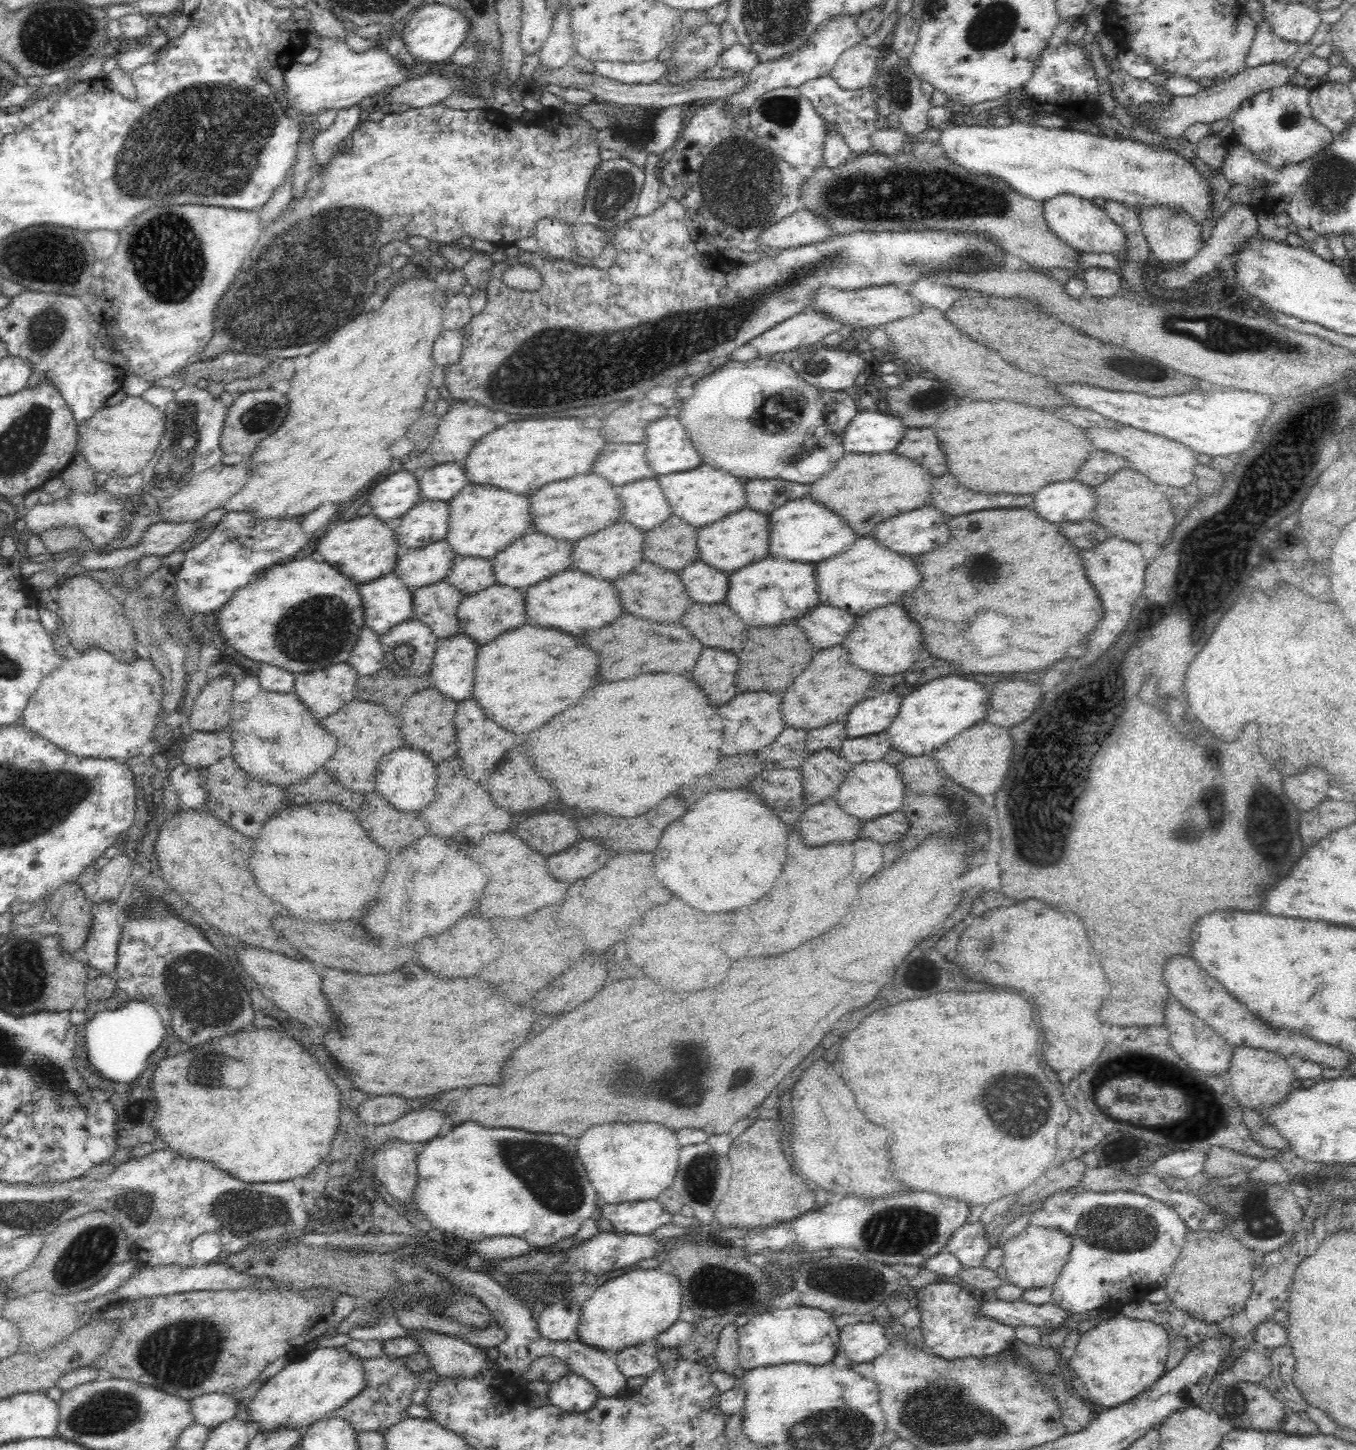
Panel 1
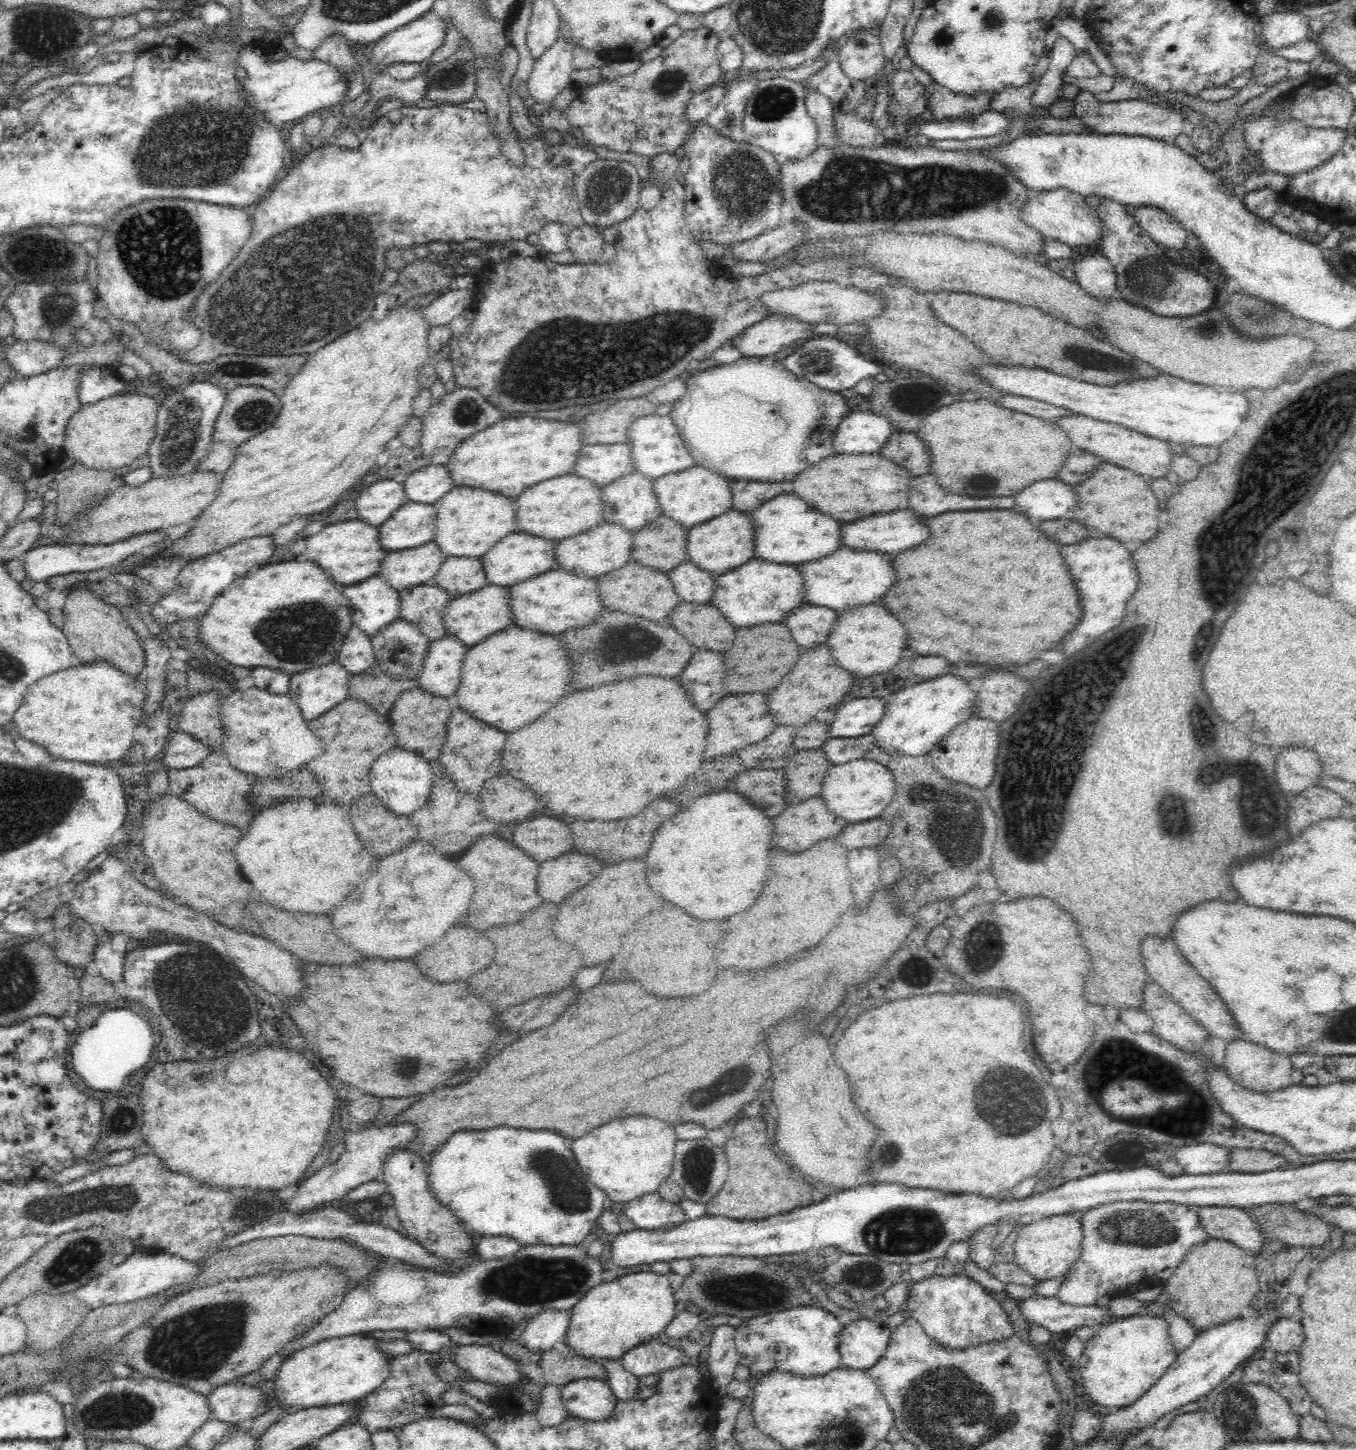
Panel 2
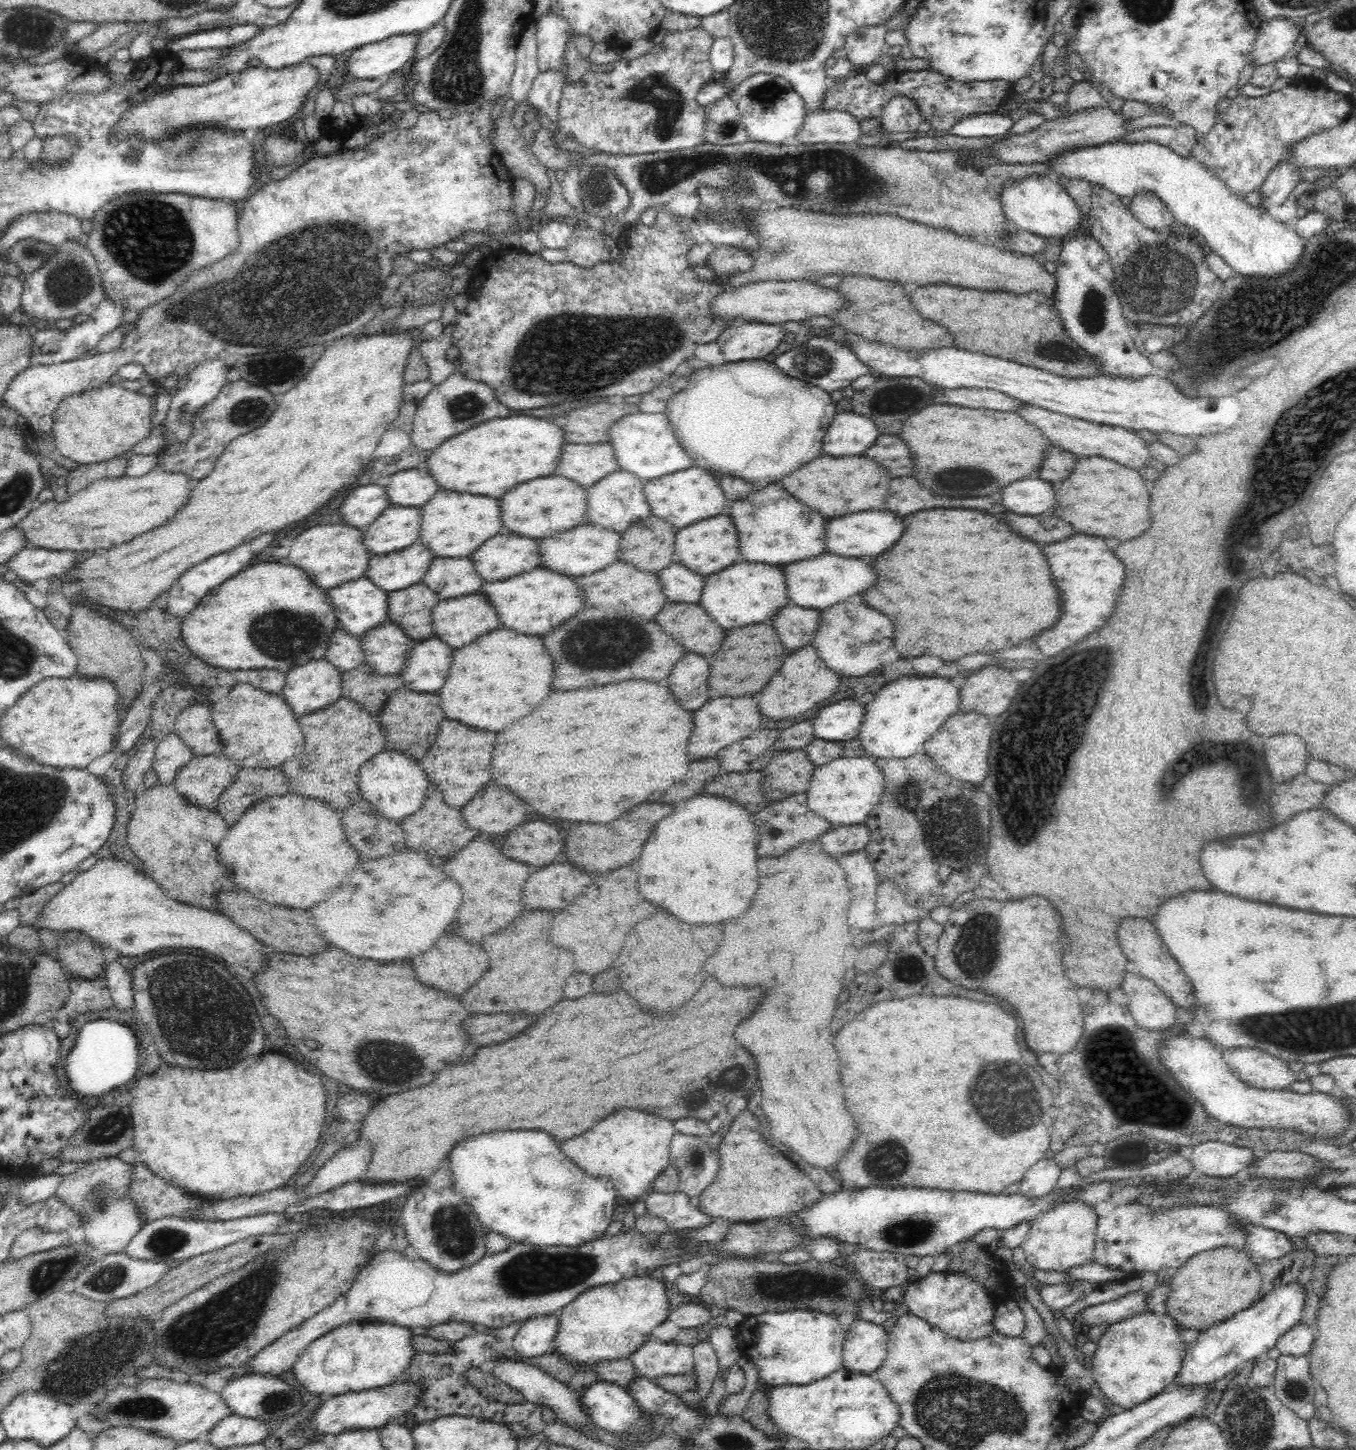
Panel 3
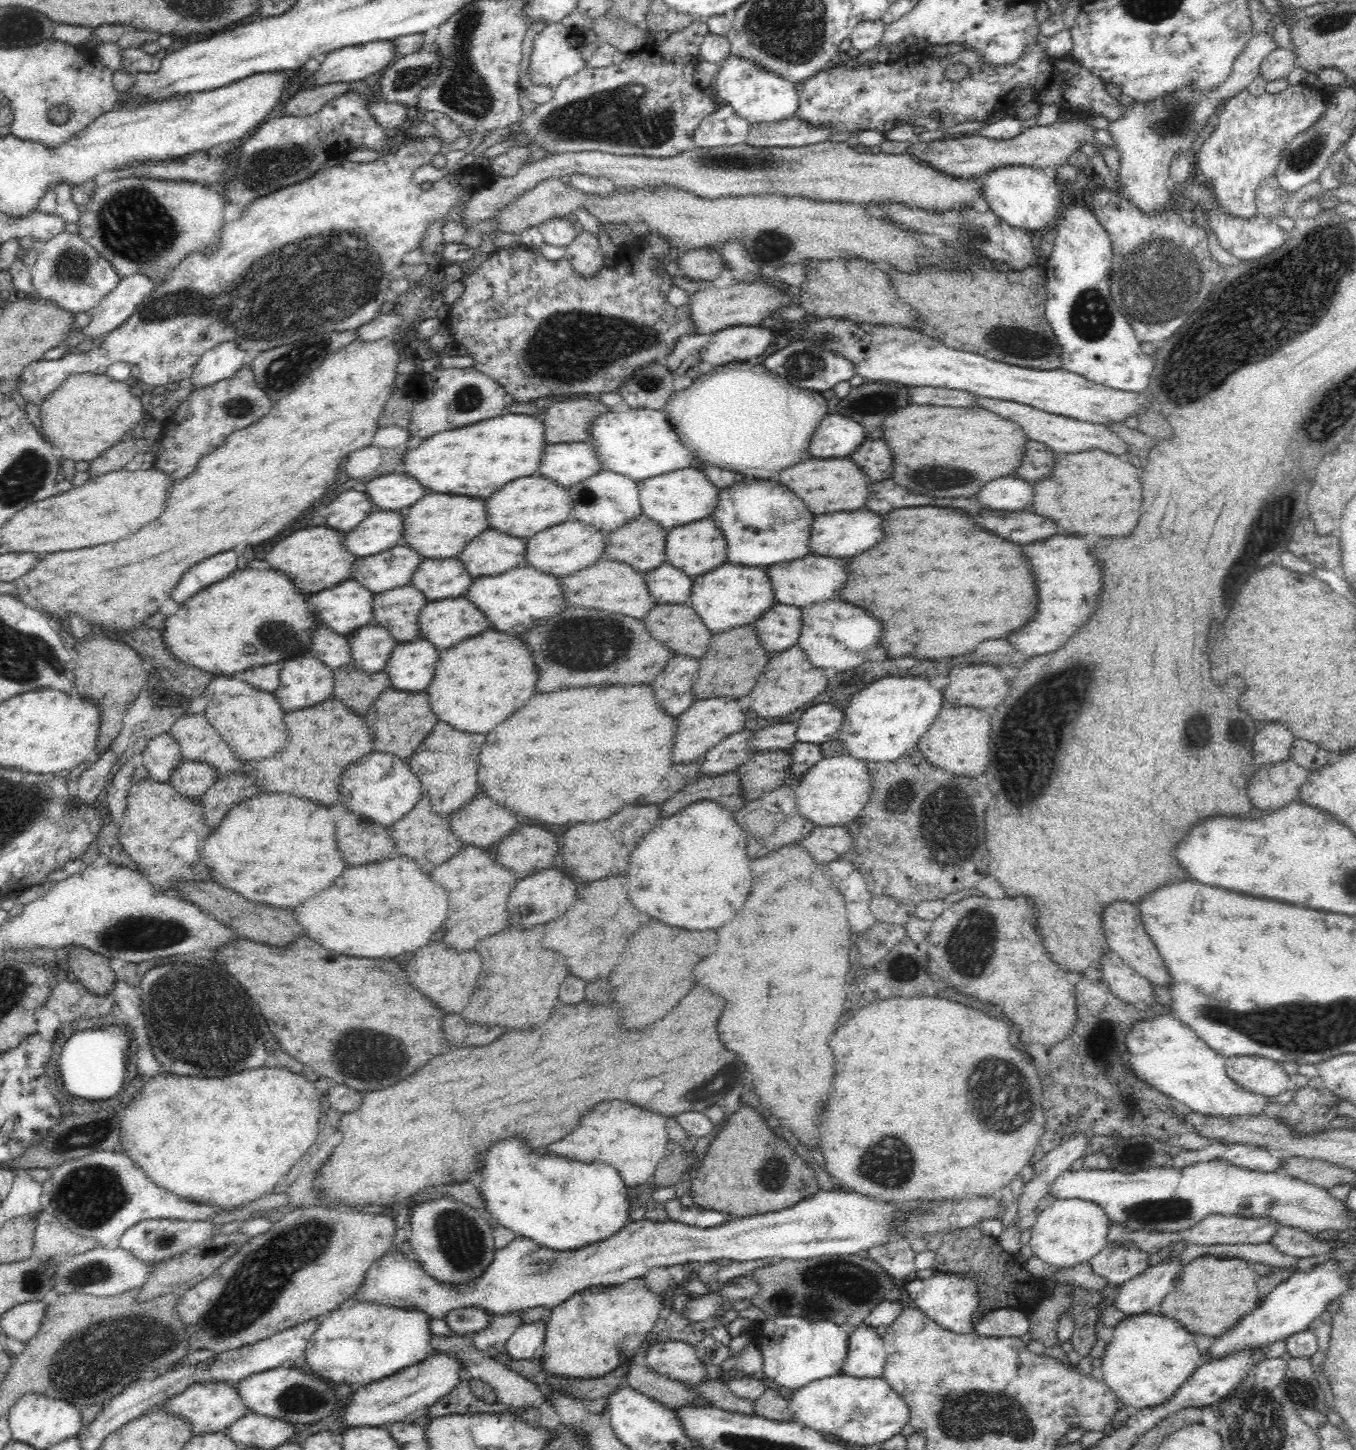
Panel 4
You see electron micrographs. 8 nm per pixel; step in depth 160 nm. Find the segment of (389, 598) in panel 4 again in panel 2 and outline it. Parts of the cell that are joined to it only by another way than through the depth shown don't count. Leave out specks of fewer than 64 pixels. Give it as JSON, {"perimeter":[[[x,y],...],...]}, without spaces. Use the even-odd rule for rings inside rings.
{"perimeter":[[[426,584],[399,591],[400,616],[416,625],[431,641],[448,635],[443,621],[447,604],[454,600],[449,592],[438,585]]]}

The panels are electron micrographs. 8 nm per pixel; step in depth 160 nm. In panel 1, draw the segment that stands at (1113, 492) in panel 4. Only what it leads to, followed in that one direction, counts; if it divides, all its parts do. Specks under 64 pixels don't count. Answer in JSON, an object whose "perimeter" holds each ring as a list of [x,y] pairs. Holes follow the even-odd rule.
{"perimeter":[[[1122,470],[1114,473],[1104,484],[1092,488],[1096,494],[1096,508],[1092,510],[1088,520],[1098,520],[1102,526],[1110,528],[1116,534],[1122,534],[1130,542],[1154,542],[1164,544],[1166,536],[1170,534],[1172,526],[1176,524],[1172,504],[1160,486],[1152,484],[1146,476],[1134,470]]]}

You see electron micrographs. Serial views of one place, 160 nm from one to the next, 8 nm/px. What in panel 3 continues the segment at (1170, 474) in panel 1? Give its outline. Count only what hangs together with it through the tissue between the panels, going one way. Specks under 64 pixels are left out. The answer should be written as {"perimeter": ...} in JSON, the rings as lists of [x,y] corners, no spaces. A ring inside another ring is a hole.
{"perimeter":[[[1033,405],[1022,407],[1017,414],[1026,418],[1036,428],[1040,428],[1042,434],[1046,434],[1052,444],[1078,457],[1100,456],[1122,464],[1122,466],[1128,466],[1128,468],[1144,468],[1152,462],[1149,446],[1134,431],[1118,426],[1094,424],[1087,420],[1074,419]]]}

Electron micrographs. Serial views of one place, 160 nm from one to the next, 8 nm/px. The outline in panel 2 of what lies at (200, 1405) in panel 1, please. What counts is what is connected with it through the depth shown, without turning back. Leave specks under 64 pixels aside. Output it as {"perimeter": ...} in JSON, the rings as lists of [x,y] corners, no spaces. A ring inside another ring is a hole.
{"perimeter":[[[234,1383],[217,1387],[206,1396],[210,1418],[236,1425],[244,1419],[253,1419],[271,1407],[271,1396],[266,1386],[251,1387]]]}

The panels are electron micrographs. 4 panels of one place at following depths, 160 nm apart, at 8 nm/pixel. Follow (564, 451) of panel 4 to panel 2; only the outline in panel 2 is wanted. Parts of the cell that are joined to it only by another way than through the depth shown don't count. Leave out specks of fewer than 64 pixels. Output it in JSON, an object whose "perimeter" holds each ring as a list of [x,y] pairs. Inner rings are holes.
{"perimeter":[[[593,444],[580,449],[574,475],[593,480],[601,487],[608,486],[621,476],[636,472],[631,444]]]}

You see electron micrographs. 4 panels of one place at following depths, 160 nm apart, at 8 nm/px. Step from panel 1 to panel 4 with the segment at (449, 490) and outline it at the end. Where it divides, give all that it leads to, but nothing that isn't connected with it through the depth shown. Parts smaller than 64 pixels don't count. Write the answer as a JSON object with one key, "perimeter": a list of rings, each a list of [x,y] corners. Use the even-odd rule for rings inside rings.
{"perimeter":[[[407,473],[372,476],[364,482],[368,484],[367,495],[379,510],[405,511],[427,493],[426,488]]]}

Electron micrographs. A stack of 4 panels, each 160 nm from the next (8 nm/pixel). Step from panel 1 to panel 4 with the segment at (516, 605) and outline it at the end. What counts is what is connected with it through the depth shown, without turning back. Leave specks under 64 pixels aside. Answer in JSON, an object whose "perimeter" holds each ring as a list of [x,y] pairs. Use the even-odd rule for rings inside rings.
{"perimeter":[[[466,596],[453,599],[429,601],[419,616],[420,638],[429,640],[438,650],[446,650],[466,638],[478,636],[490,630],[486,615]]]}

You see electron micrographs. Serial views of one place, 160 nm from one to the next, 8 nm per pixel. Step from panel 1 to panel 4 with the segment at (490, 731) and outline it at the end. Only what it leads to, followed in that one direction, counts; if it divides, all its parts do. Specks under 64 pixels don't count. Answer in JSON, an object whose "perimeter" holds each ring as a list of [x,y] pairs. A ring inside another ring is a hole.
{"perimeter":[[[438,722],[434,732],[418,747],[418,752],[408,758],[409,767],[421,782],[423,793],[431,800],[434,812],[449,817],[474,798],[478,788],[478,766],[474,766],[474,762],[478,762],[484,742],[486,736],[458,732],[444,722]]]}

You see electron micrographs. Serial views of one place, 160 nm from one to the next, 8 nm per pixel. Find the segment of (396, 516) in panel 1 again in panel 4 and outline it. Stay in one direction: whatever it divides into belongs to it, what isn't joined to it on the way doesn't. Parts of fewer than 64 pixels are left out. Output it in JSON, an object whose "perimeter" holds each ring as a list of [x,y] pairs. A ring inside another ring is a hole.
{"perimeter":[[[348,490],[330,504],[326,524],[347,534],[374,510],[375,504],[366,492]]]}

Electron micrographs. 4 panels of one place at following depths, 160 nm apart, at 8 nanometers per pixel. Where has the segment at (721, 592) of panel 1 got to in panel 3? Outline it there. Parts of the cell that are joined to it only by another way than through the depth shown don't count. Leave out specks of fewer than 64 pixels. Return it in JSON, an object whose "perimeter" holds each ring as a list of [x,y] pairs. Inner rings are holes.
{"perimeter":[[[670,564],[657,572],[660,584],[669,602],[699,603],[704,588],[704,578],[683,564]]]}

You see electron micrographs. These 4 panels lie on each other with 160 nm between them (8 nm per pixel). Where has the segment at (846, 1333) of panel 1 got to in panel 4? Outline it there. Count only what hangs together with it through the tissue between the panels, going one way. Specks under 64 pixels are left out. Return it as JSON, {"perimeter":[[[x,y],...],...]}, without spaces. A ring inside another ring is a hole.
{"perimeter":[[[858,1323],[848,1338],[848,1352],[842,1373],[854,1378],[879,1378],[883,1374],[887,1352],[883,1337],[867,1324]]]}

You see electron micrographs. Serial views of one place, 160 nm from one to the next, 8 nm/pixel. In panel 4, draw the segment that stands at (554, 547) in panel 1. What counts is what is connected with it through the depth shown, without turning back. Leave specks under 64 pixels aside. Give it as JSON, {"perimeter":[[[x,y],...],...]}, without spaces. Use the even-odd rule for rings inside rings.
{"perimeter":[[[486,530],[466,545],[459,559],[474,578],[496,576],[527,562],[526,551],[524,540],[498,530]]]}

